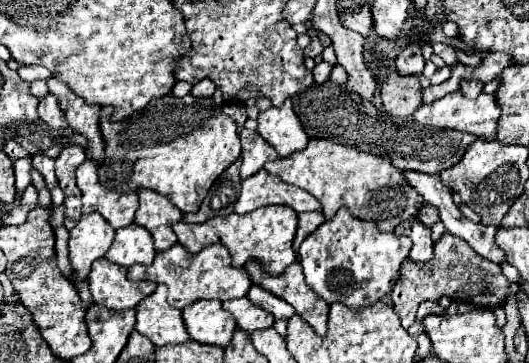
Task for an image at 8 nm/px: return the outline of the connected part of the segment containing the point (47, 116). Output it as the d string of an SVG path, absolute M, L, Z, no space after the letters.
M48 94L44 100L40 100L38 114L50 128L66 128L68 126L64 122L64 116L60 114L60 106L56 106L56 98L52 98L52 94Z

